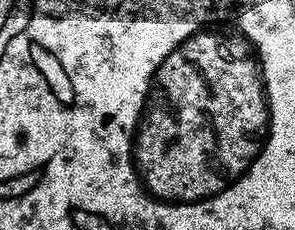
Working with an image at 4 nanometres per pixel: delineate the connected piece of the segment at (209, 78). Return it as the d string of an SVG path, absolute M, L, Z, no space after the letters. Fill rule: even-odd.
M215 30L194 32L188 40L177 45L155 74L157 88L176 109L152 107L146 113L145 126L138 129L133 145L133 159L143 187L156 200L190 202L215 196L246 172L267 138L267 94L263 90L259 61L250 42L238 34L230 36L227 32L211 31ZM207 124L215 144L207 144Z

